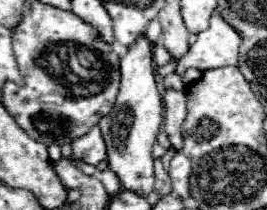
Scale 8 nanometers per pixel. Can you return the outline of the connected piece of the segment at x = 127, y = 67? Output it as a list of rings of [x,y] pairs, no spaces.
[[[142,35],[132,43],[126,53],[120,57],[120,91],[116,103],[104,119],[100,119],[98,127],[104,135],[108,147],[108,163],[110,169],[118,175],[122,185],[134,193],[150,193],[154,185],[154,157],[152,145],[156,143],[156,135],[162,123],[162,97],[156,89],[154,65],[152,65],[152,43]]]

